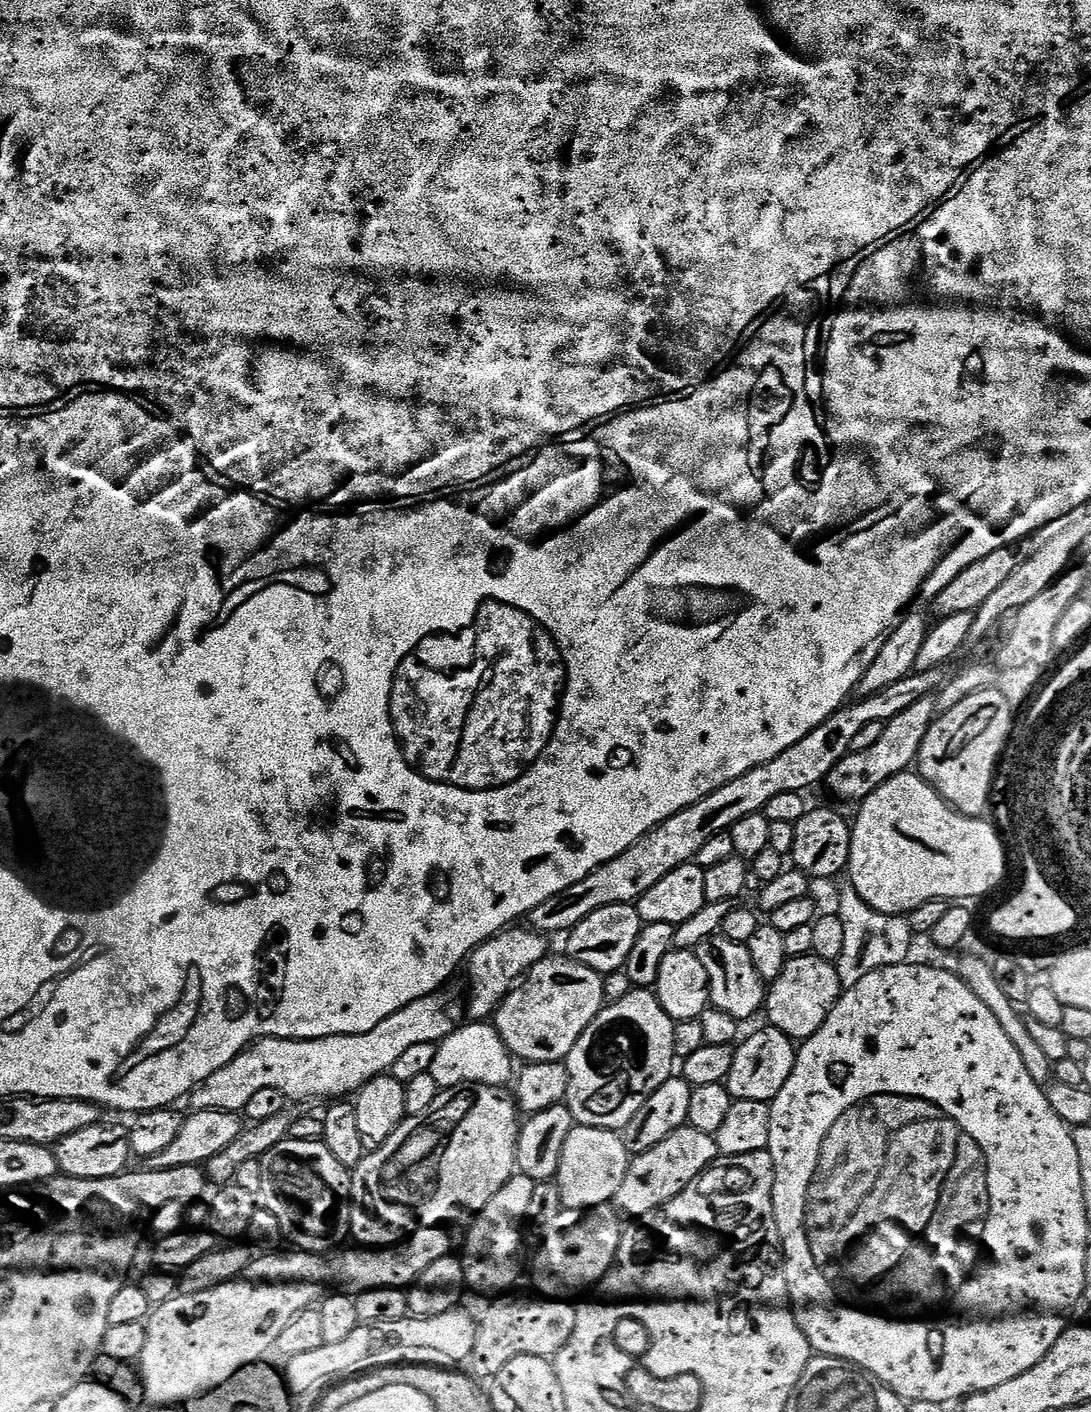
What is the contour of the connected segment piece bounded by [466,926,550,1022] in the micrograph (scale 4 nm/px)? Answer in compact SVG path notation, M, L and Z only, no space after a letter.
M509 926L503 932L483 940L472 949L466 960L466 969L472 975L472 1012L477 1021L484 1022L495 1013L504 997L539 960L549 955L550 948L543 935L531 926Z

